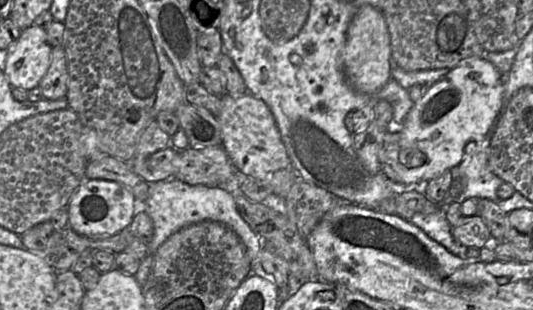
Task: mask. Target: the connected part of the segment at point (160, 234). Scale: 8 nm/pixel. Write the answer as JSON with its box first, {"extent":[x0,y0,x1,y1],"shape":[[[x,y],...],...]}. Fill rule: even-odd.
{"extent":[134,178,263,288],"shape":[[[176,178],[148,184],[149,197],[146,200],[146,212],[154,223],[154,237],[152,242],[147,244],[149,255],[141,261],[139,269],[134,275],[141,288],[147,282],[158,248],[174,233],[202,221],[217,221],[230,227],[245,244],[251,259],[251,272],[253,272],[255,262],[258,262],[259,258],[261,261],[263,240],[241,217],[236,207],[235,198],[231,193],[219,187],[189,185]]]}

